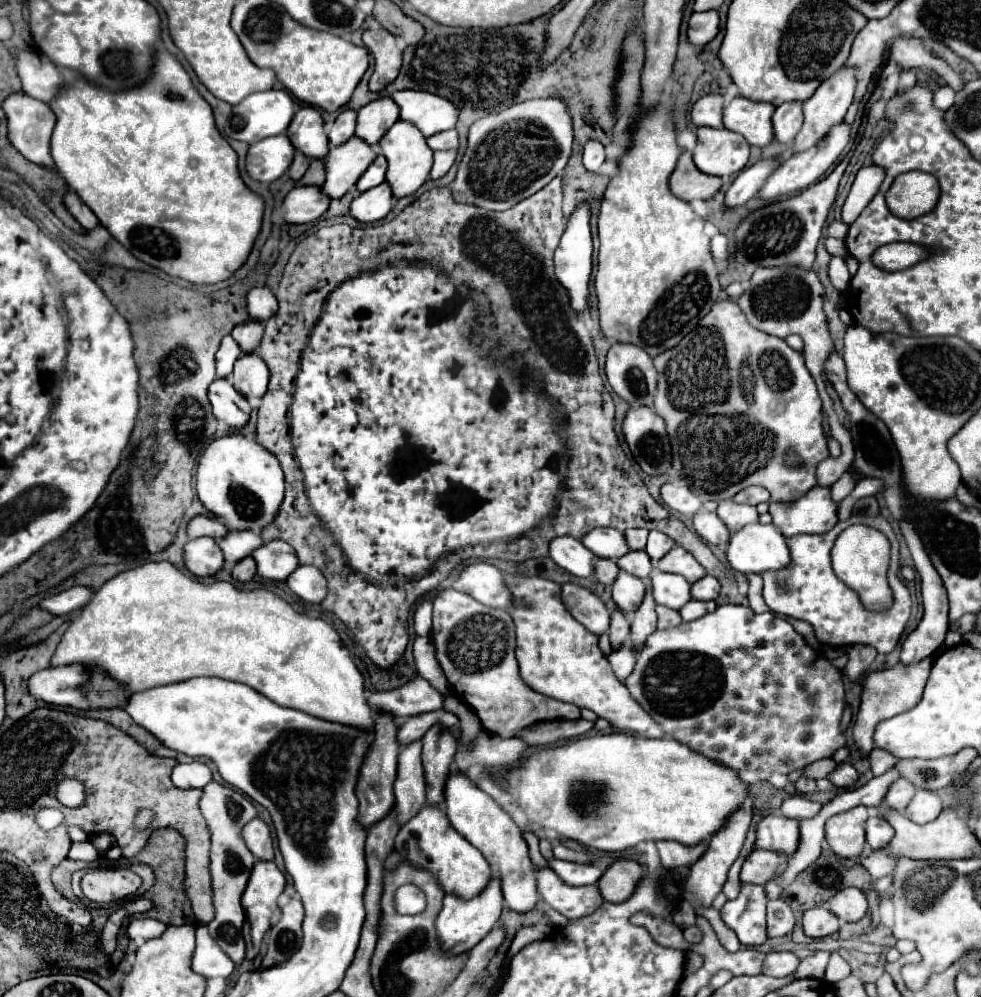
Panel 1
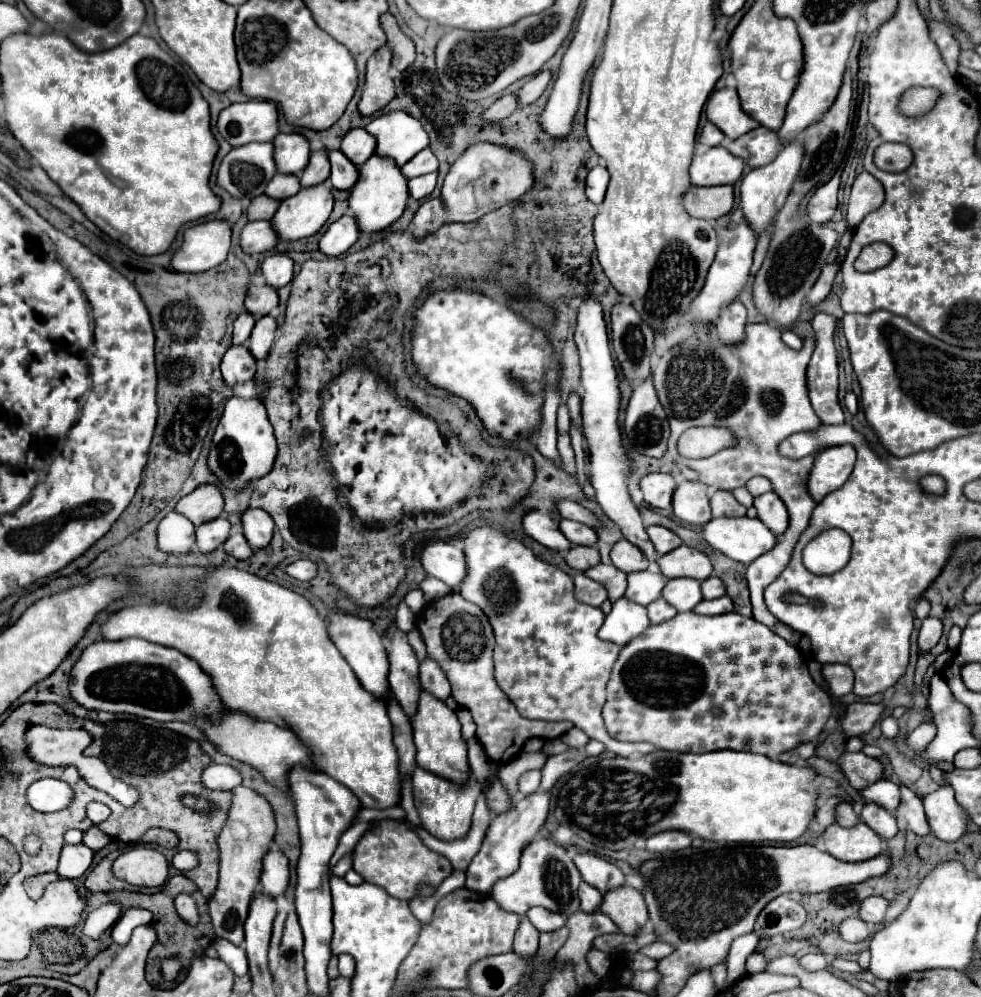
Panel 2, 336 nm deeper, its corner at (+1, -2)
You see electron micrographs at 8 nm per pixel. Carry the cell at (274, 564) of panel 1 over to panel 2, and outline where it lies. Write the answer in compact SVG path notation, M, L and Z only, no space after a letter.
M249 508L243 512L241 520L243 520L243 534L253 550L265 548L271 542L273 532L275 532L275 524L273 524L271 516L267 516L267 512Z

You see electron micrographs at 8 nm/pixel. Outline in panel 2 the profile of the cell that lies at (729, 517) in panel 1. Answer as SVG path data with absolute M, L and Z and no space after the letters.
M715 492L711 496L711 510L713 510L713 516L719 518L719 516L745 516L747 508L741 506L735 496L731 492Z

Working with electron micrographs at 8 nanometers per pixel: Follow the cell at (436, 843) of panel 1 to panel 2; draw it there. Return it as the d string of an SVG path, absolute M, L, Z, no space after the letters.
M415 768L411 784L413 784L413 798L415 798L415 808L419 812L419 818L421 818L421 826L429 834L445 842L453 842L467 836L467 832L471 830L471 816L473 816L475 800L481 792L481 786L473 776L465 786L457 786L427 770Z

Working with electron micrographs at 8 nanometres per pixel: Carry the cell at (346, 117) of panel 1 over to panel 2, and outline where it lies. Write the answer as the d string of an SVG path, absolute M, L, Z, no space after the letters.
M321 148L321 150L315 150L311 154L311 162L309 166L303 170L301 174L301 184L303 186L311 186L311 184L319 184L323 180L329 178L329 172L331 172L331 164L329 164L329 156L327 156L327 150Z

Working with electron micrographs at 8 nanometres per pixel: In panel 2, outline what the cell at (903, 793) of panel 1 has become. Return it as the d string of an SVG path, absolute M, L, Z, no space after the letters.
M901 786L901 802L897 808L897 816L907 820L909 830L913 830L915 834L921 834L921 836L929 834L929 824L923 812L923 800L907 786Z

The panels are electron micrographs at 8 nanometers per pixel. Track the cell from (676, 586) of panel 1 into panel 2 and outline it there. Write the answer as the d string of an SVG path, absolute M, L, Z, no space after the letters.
M671 578L667 580L661 596L679 612L687 612L693 610L693 606L703 600L699 586L701 582L693 578Z

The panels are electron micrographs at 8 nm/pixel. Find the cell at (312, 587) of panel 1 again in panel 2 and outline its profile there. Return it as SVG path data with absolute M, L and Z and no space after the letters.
M295 560L293 564L289 564L289 566L285 568L285 572L287 572L289 576L293 576L295 580L305 582L305 580L311 580L311 578L317 574L317 566L315 566L311 560Z

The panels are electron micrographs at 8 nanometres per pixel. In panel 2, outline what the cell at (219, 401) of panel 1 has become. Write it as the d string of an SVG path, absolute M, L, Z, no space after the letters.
M231 346L221 360L221 374L227 386L235 386L237 382L247 382L255 376L255 360L249 356L245 346Z

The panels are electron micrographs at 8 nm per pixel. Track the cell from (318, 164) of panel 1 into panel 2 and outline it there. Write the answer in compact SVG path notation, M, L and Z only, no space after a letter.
M261 194L257 196L255 200L251 200L249 204L249 220L271 220L279 208L279 200L267 196L267 194Z

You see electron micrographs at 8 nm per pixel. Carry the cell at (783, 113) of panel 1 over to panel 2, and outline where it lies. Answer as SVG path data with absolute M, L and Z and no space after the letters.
M759 126L727 144L727 150L733 152L735 156L741 156L751 168L769 164L771 160L775 160L781 148L783 148L783 142L779 134L765 126Z

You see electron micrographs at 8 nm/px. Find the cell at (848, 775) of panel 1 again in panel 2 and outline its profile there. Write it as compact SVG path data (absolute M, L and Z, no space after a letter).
M879 780L863 790L859 790L861 798L865 802L873 802L873 804L879 804L887 810L895 810L897 804L899 804L899 784L891 782L891 780Z

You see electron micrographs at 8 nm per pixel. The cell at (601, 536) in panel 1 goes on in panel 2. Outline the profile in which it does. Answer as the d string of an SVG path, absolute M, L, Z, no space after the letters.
M561 520L559 528L565 534L565 538L573 544L579 544L579 546L595 546L597 544L597 532L581 522Z

